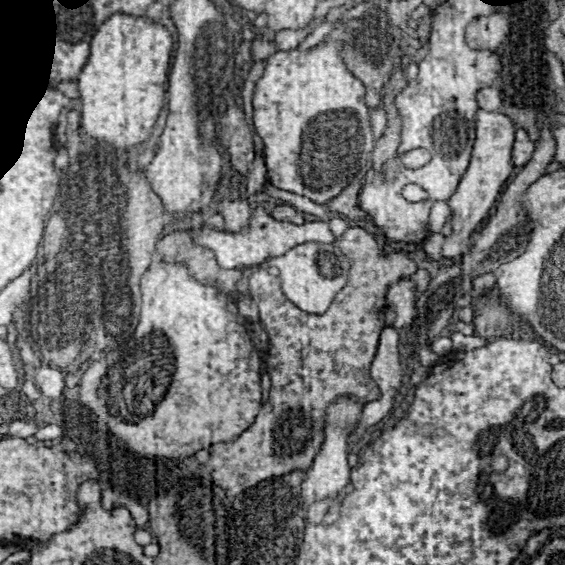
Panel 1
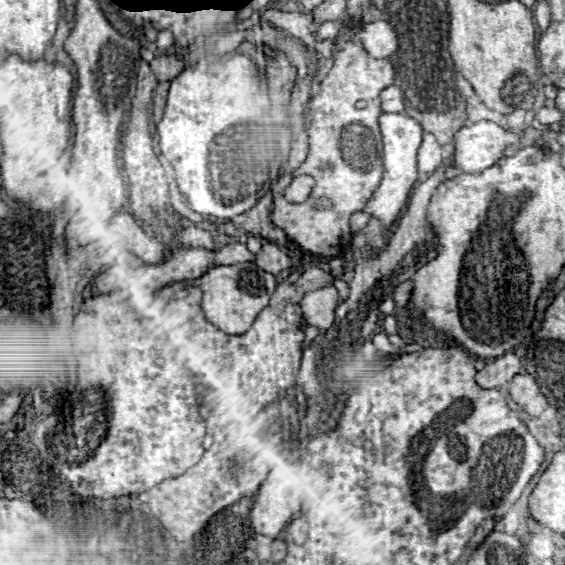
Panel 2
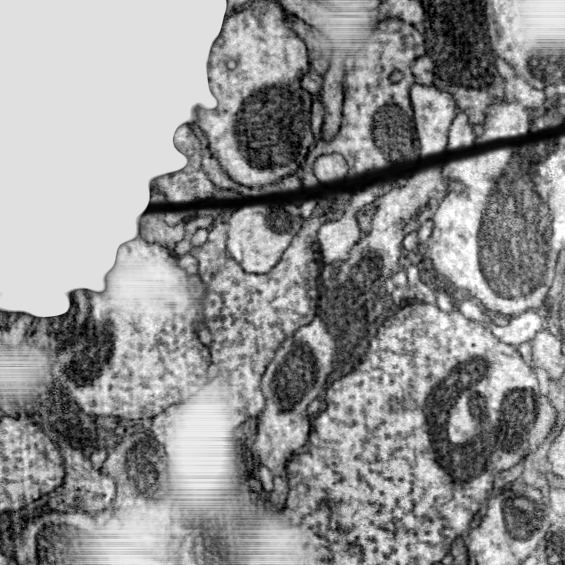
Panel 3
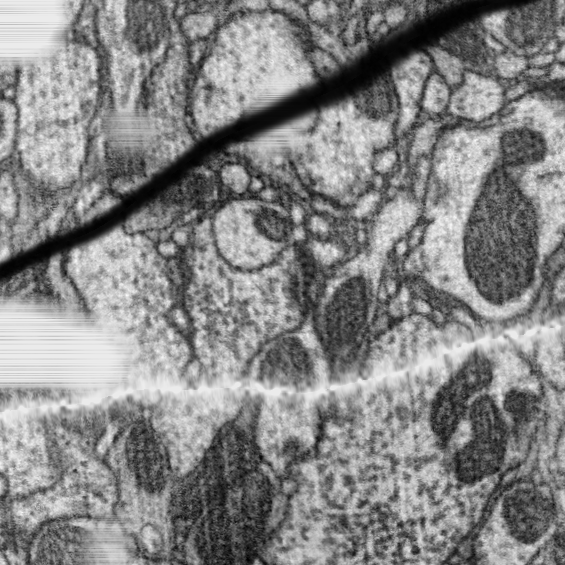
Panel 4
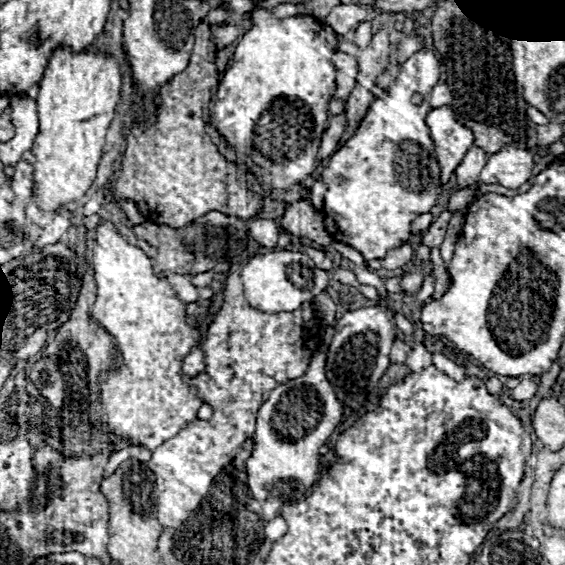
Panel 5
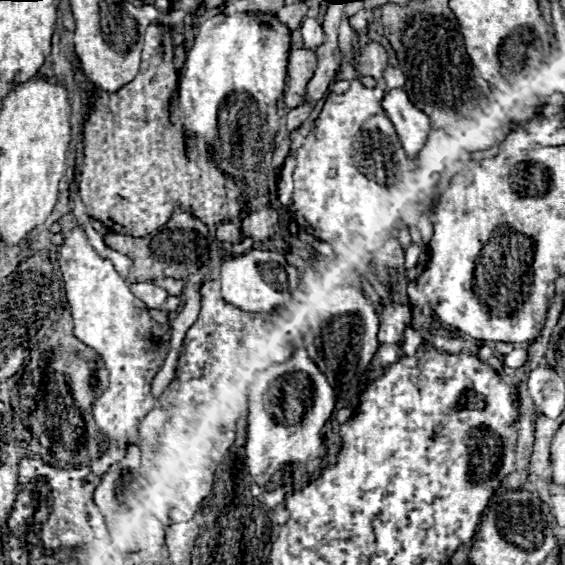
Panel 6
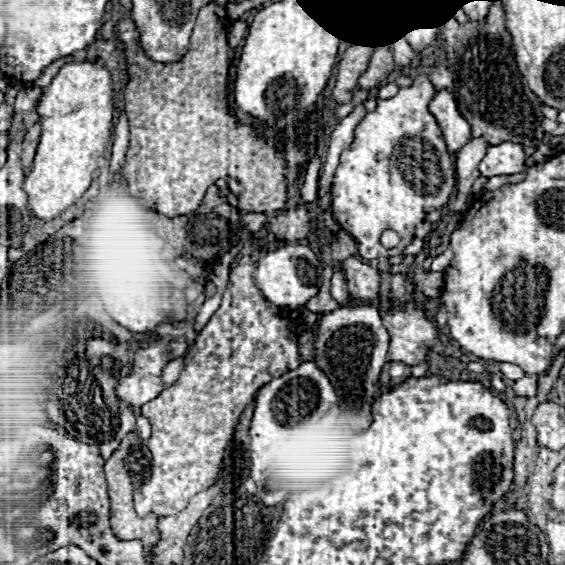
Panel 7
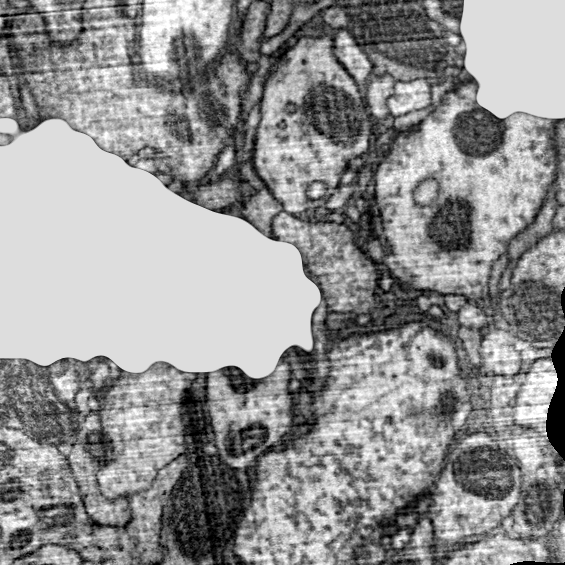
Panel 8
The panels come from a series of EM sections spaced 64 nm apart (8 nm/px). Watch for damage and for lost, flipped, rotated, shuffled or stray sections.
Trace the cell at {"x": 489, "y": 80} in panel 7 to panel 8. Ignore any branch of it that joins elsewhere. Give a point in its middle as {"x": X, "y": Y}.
{"x": 394, "y": 30}

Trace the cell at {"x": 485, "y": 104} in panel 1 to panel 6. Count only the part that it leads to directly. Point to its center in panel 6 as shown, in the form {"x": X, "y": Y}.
{"x": 395, "y": 79}

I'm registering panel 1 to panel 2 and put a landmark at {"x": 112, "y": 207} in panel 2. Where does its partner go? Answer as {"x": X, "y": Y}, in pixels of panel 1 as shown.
{"x": 202, "y": 178}

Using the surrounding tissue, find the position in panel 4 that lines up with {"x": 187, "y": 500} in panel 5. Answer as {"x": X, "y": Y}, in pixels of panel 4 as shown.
{"x": 192, "y": 459}

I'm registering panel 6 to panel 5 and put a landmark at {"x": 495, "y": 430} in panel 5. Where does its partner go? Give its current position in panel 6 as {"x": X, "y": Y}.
{"x": 491, "y": 398}

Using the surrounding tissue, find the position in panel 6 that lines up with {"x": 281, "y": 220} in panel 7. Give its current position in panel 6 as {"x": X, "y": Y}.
{"x": 246, "y": 229}

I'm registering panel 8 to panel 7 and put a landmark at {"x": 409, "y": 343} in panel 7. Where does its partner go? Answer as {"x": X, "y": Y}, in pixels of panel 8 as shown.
{"x": 350, "y": 289}

